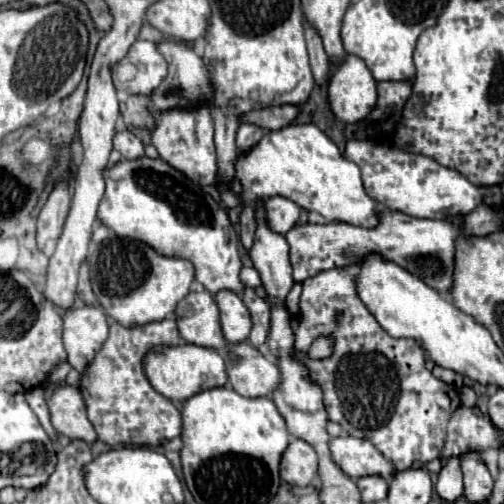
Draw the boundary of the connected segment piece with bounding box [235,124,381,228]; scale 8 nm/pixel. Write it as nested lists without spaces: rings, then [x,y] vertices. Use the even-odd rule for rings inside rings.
[[[315,124],[285,126],[265,134],[251,152],[237,160],[235,168],[243,186],[244,206],[257,198],[283,196],[293,200],[299,208],[319,212],[329,222],[345,222],[363,228],[375,228],[379,224],[379,204],[367,194],[359,166],[347,160],[337,144]]]

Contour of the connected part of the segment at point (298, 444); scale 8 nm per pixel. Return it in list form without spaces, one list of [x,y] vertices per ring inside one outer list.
[[[291,440],[281,456],[281,478],[295,486],[307,486],[317,476],[317,452],[305,440]]]

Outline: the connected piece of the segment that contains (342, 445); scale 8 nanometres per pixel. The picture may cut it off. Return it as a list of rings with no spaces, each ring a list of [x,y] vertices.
[[[331,438],[331,454],[335,464],[339,464],[351,480],[359,480],[359,476],[381,476],[391,480],[397,472],[395,466],[369,440],[363,438]]]

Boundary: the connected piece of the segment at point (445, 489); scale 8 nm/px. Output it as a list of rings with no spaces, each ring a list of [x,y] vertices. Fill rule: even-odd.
[[[449,460],[447,466],[441,468],[435,490],[445,502],[457,502],[463,496],[463,474],[459,468],[459,460]]]

